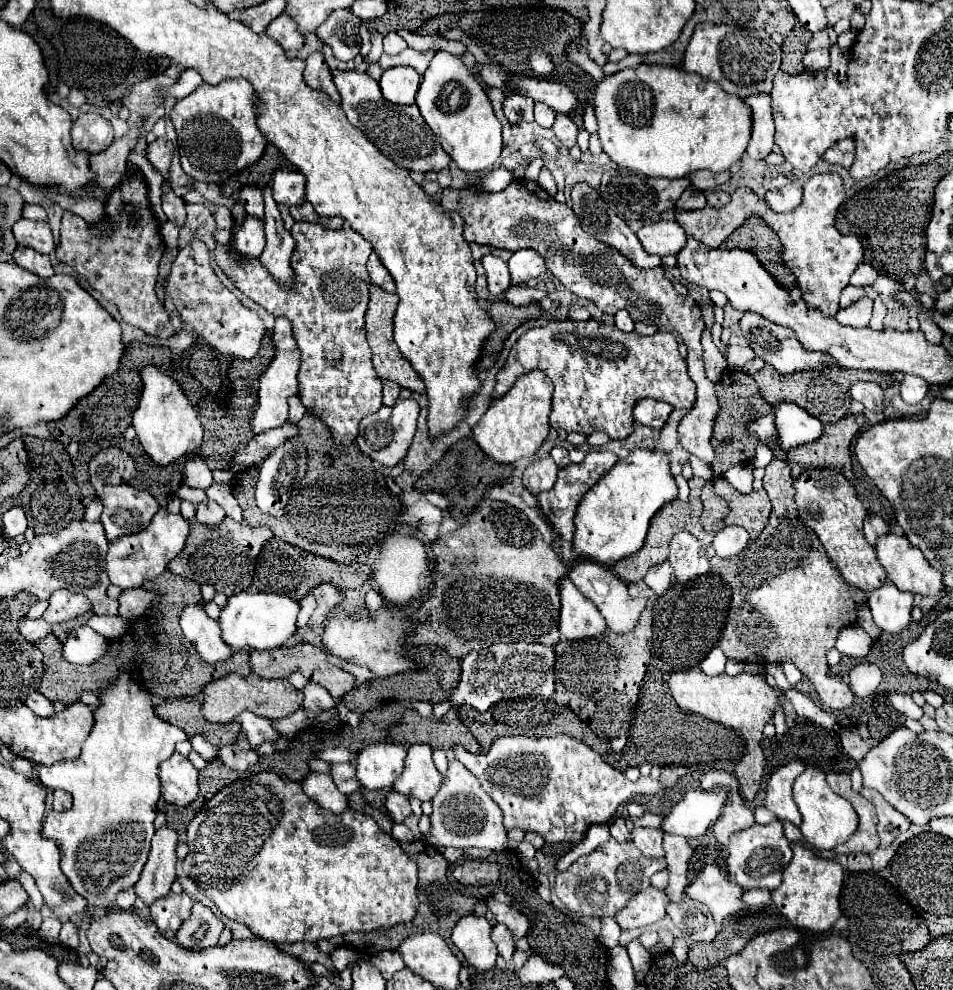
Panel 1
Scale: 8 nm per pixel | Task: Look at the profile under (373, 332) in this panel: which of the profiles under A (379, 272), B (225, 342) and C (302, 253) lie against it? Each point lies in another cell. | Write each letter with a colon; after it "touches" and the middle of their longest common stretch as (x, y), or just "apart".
A: touches (382, 288)
B: apart
C: touches (366, 336)

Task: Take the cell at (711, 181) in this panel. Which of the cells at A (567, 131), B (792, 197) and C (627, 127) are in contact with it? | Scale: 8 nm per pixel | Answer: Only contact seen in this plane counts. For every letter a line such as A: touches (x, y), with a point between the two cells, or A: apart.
A: apart
B: apart
C: touches (707, 170)

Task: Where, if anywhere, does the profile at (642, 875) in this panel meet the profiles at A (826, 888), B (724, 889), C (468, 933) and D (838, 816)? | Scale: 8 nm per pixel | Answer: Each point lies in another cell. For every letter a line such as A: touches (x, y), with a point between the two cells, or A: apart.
A: apart
B: apart
C: apart
D: apart

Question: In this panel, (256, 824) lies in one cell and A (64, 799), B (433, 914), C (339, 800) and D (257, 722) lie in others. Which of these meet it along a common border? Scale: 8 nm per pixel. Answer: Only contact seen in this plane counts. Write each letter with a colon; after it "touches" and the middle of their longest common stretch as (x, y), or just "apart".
A: apart
B: touches (416, 886)
C: touches (318, 804)
D: apart

